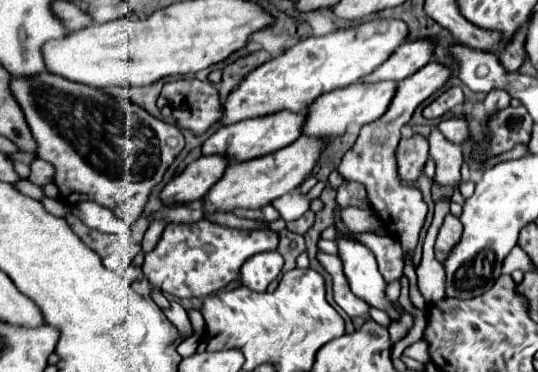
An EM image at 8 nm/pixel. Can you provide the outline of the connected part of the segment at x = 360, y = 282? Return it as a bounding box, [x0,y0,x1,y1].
[337,231,399,321]

